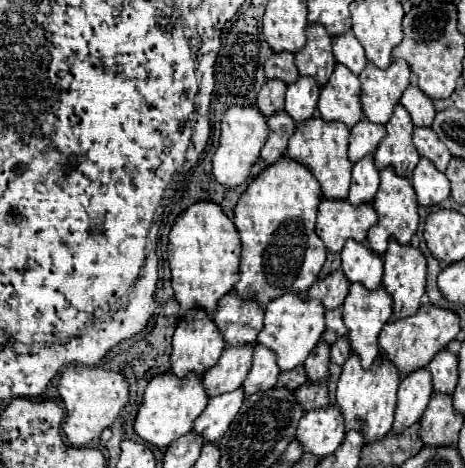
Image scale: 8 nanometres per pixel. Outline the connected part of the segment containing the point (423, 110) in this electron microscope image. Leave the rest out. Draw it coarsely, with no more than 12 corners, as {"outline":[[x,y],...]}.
{"outline":[[416,85],[404,91],[400,103],[416,127],[430,127],[436,111]]}

